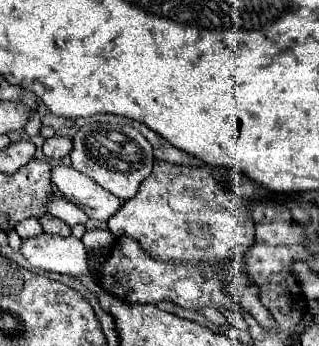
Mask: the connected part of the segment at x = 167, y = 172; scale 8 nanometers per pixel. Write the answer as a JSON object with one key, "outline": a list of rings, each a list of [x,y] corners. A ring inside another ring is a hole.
{"outline":[[[155,162],[151,176],[139,186],[135,198],[125,202],[117,214],[109,218],[109,230],[119,238],[121,234],[135,238],[141,248],[155,260],[171,260],[183,266],[189,264],[213,264],[225,284],[226,292],[235,298],[239,306],[243,306],[259,324],[263,324],[263,310],[265,306],[259,300],[259,286],[247,276],[245,272],[245,254],[251,250],[253,242],[253,222],[251,216],[245,216],[247,206],[251,204],[251,186],[259,186],[241,172],[233,168],[187,168],[187,166],[171,166],[169,162]],[[241,262],[241,273],[233,274]]]}

